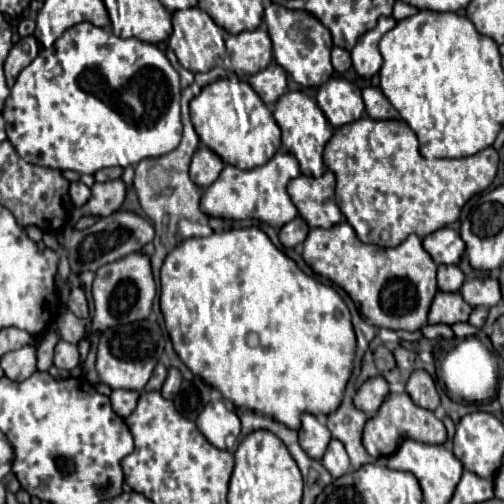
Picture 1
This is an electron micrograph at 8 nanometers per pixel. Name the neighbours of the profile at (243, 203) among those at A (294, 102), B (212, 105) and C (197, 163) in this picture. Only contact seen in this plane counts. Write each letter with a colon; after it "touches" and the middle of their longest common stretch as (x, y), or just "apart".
A: touches (295, 158)
B: touches (254, 166)
C: touches (216, 178)

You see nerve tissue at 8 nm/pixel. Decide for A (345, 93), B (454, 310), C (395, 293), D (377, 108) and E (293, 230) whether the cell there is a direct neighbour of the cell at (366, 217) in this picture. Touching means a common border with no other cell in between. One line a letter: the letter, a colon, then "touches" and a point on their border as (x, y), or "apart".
A: touches (350, 122)
B: apart
C: touches (376, 244)
D: touches (382, 119)
E: apart

